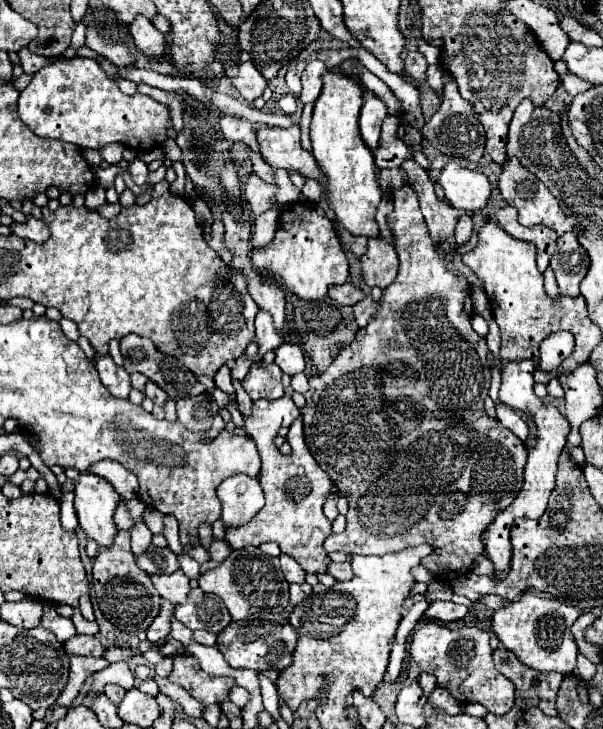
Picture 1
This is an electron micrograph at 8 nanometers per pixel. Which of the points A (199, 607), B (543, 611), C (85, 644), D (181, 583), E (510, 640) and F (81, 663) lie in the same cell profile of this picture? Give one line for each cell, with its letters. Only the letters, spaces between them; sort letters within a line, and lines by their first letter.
A
B E
C
D
F

